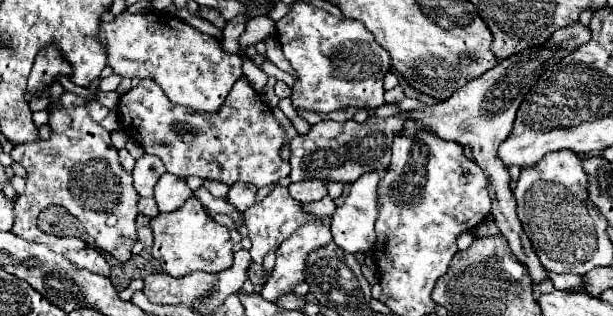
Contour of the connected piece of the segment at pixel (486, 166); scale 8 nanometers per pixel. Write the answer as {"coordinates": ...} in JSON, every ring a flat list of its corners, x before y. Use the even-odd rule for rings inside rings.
{"coordinates":[[581,21,571,23,571,25,555,31,547,39,547,45,539,45,539,47,531,47,521,53,515,53,515,55,499,61,493,69,489,69,481,77,469,81,465,87,461,87,449,99,437,103,433,107,425,107,425,111,413,111,413,115,419,119,419,123,425,129,435,131,443,139,457,141,459,145,469,145,473,149,475,161,481,165,481,169,487,173,487,179,491,181,491,197,495,197,491,215,493,215,497,227,501,229,501,235,509,241,511,251,515,253,517,261,527,265,527,271,535,283,547,279,547,271,543,269,539,257,535,255,531,241,525,235,521,221,515,213,515,197,509,189,509,171,499,161,497,147,501,141,507,139,511,125,515,121,515,113,517,113,525,93,535,85,539,75,543,75,545,69,549,69,551,65,561,61,567,53,573,53,577,47,585,45,587,41,591,41,589,25,583,25]]}

